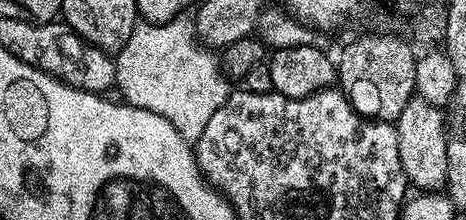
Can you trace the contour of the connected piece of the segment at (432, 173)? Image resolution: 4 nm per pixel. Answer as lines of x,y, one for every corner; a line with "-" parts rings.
412,96
394,122
398,135
398,159
402,159
404,180
416,191
435,193
447,186
447,139
449,124
441,106

